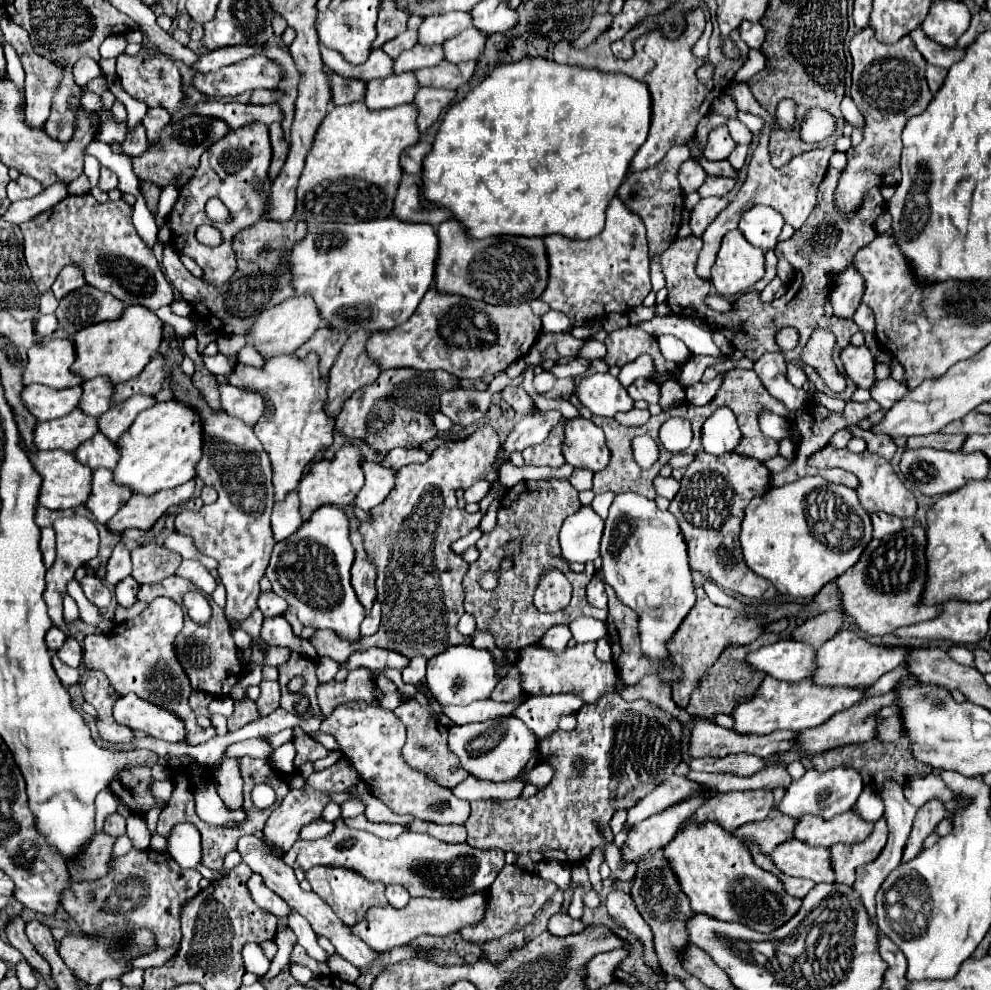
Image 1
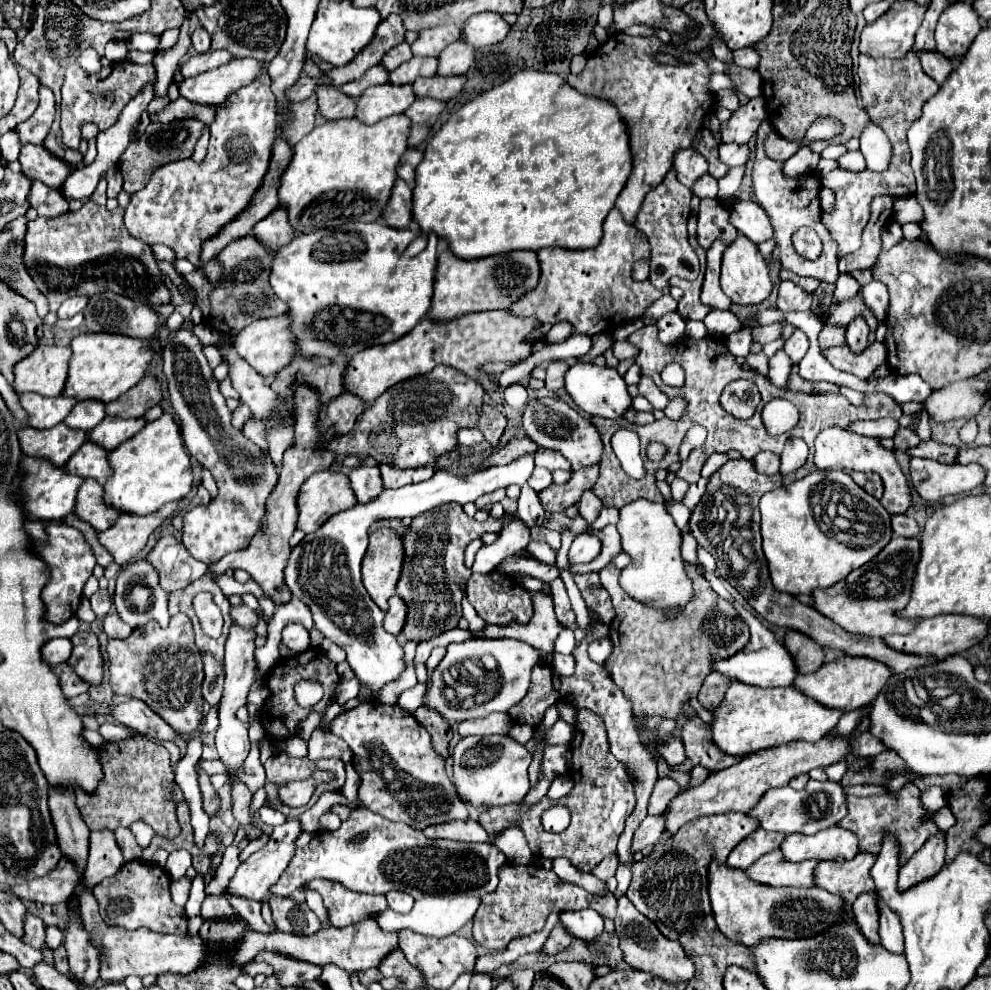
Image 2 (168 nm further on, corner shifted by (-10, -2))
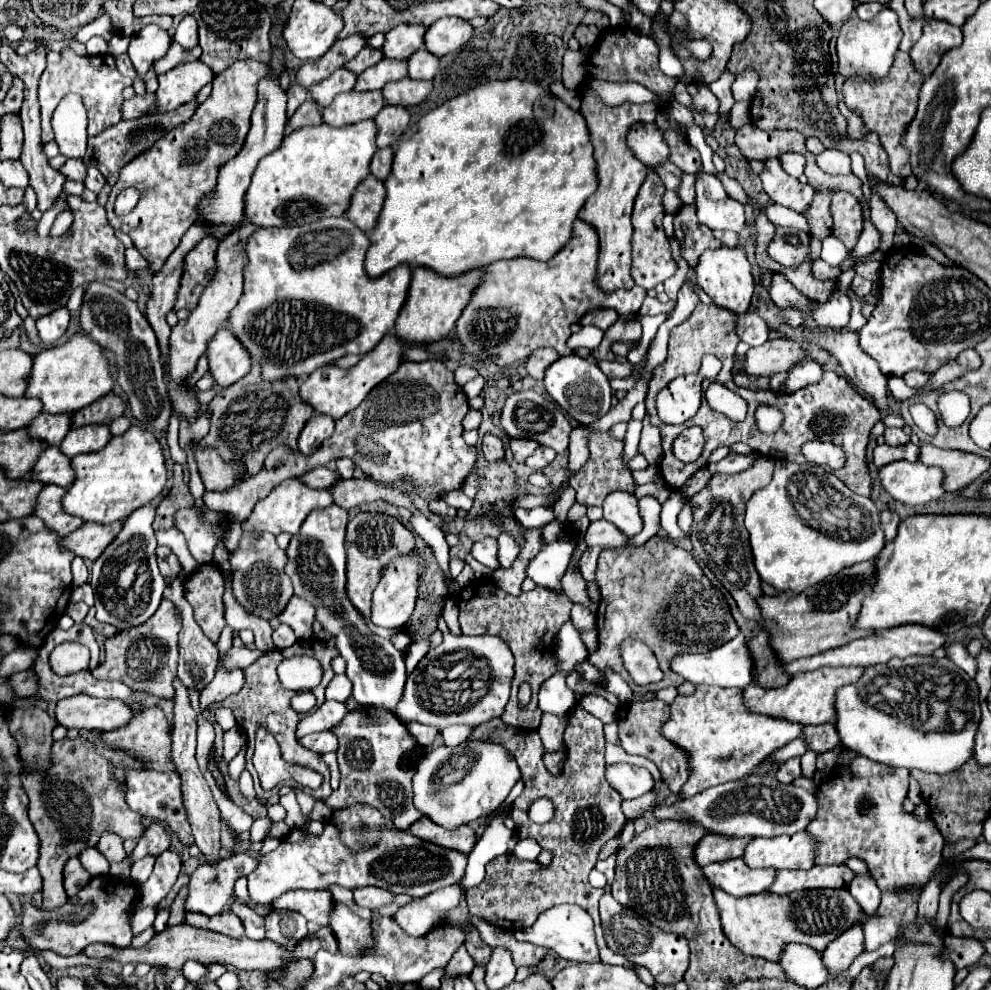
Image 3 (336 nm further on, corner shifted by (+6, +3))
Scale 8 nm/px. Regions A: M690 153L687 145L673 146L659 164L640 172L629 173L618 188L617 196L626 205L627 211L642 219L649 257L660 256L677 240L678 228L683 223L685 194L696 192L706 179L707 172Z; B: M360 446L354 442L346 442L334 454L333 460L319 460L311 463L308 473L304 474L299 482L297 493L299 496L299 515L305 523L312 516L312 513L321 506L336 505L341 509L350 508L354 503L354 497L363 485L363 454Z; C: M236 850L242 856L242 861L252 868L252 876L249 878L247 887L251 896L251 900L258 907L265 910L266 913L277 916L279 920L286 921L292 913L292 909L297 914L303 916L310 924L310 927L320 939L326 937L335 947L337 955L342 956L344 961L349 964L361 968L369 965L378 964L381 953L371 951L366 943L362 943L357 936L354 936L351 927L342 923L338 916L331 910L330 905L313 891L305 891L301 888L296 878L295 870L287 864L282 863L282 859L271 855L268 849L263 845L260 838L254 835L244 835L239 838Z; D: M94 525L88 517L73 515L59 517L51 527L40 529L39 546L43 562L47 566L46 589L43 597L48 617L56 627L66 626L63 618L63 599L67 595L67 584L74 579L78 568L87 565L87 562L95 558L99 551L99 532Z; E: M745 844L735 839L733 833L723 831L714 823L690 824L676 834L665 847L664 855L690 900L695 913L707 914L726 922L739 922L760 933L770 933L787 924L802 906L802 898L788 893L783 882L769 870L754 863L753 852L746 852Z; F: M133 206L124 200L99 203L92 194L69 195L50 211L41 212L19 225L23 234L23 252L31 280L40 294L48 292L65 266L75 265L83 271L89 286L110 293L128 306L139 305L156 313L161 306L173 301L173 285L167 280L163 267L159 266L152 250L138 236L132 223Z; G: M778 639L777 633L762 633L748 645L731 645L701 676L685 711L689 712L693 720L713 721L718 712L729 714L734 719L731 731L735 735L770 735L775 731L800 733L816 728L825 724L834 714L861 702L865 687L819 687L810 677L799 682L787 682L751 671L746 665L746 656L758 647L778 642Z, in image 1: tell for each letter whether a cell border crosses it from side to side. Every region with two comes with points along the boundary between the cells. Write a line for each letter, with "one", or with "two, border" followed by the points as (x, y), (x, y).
A: two, border (690, 157), (677, 169), (677, 182), (685, 193)
B: one
C: two, border (253, 873), (257, 873), (267, 886), (292, 908)
D: two, border (51, 526), (54, 532), (55, 556), (47, 568)
E: one
F: one
G: two, border (765, 676), (752, 693), (742, 696), (734, 704), (729, 713)

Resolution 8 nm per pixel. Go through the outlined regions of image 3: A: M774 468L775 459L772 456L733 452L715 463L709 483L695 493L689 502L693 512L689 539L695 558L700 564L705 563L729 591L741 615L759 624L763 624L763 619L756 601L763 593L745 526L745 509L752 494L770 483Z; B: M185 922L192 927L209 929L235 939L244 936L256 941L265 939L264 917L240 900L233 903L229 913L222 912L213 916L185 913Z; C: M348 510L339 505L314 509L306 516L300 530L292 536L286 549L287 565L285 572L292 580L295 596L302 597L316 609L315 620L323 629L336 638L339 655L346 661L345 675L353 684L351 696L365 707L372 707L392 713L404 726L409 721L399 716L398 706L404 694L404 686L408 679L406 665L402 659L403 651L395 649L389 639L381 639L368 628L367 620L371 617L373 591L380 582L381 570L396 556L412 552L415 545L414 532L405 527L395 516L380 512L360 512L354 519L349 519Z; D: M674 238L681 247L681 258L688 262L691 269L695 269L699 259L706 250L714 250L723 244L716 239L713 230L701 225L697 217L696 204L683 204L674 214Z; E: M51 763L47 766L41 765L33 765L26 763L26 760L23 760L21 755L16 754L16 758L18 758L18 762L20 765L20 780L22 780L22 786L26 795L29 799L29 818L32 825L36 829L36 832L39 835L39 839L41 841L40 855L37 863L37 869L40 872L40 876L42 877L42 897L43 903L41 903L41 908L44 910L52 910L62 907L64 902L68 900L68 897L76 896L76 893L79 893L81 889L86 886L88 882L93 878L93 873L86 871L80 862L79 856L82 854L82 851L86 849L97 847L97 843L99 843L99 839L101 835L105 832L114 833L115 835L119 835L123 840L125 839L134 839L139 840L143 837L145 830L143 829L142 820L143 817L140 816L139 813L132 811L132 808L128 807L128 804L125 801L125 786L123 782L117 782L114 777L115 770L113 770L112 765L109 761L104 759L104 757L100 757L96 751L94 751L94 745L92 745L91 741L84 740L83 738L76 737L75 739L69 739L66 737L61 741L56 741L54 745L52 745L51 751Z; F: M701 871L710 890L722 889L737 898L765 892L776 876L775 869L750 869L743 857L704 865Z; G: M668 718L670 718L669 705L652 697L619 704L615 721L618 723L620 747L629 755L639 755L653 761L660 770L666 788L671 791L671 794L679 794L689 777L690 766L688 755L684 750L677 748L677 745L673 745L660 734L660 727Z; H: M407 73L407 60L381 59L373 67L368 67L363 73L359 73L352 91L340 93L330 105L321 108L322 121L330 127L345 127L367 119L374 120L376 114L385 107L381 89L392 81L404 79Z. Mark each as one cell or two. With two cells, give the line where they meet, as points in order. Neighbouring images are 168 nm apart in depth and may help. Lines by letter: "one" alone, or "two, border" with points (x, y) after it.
A: two, border (758, 455), (750, 466), (739, 472), (713, 473)
B: two, border (230, 912), (233, 912), (241, 920), (245, 935)
C: two, border (349, 519), (344, 532), (346, 556), (344, 570), (345, 592), (347, 599), (366, 620)
D: one
E: two, border (78, 856), (72, 856), (63, 867), (62, 883), (67, 897)
F: one
G: one
H: two, border (353, 90), (367, 90), (380, 90)

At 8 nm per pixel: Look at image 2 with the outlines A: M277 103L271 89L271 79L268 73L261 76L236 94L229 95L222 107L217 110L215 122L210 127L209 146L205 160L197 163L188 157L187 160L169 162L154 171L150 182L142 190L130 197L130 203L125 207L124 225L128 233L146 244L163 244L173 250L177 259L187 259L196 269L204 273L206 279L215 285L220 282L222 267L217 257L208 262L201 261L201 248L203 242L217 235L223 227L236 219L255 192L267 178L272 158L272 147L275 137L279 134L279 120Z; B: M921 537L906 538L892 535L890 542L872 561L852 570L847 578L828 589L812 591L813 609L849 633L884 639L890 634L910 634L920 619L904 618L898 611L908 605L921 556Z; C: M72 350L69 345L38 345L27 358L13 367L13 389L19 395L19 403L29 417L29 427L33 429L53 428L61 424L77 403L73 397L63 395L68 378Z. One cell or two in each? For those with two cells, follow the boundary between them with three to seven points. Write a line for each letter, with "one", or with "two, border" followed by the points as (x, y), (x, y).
A: one
B: one
C: two, border (19, 395), (28, 391), (40, 393), (44, 396), (62, 395)

